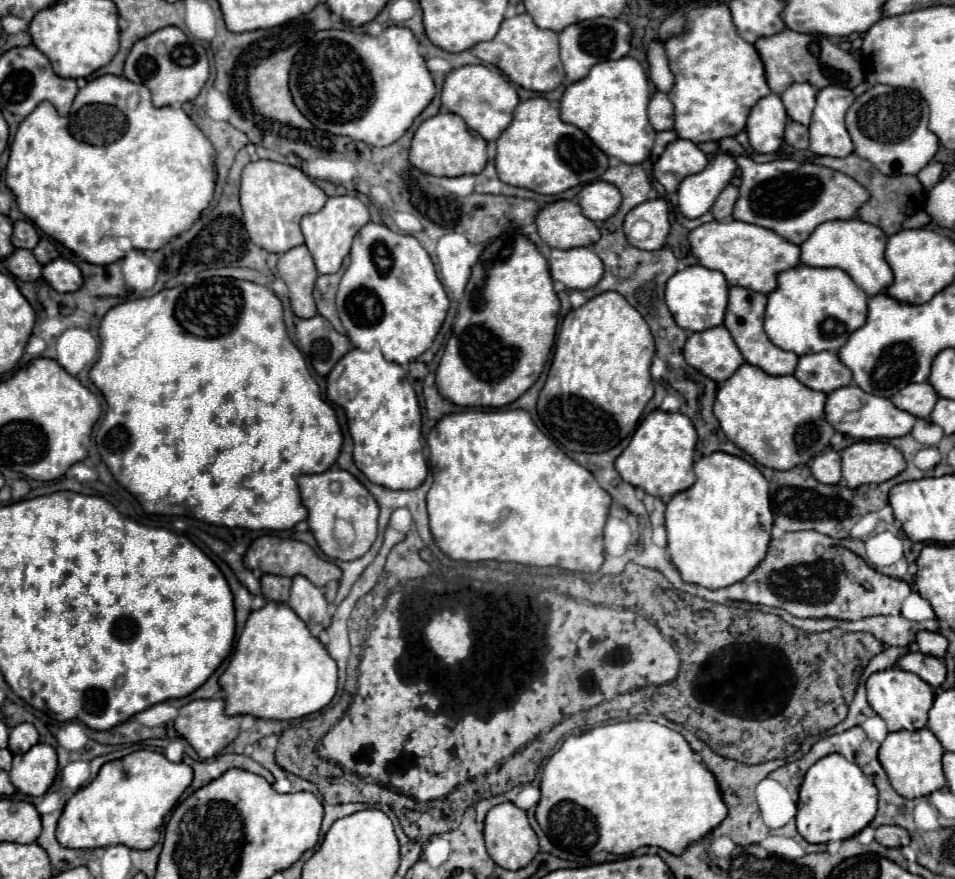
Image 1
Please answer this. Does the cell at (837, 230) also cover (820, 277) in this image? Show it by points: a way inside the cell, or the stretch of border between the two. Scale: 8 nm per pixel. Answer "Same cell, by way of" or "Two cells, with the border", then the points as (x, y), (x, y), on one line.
Two cells, with the border (802, 263), (812, 267), (841, 268), (841, 270), (849, 274), (865, 294), (868, 294), (868, 297)

